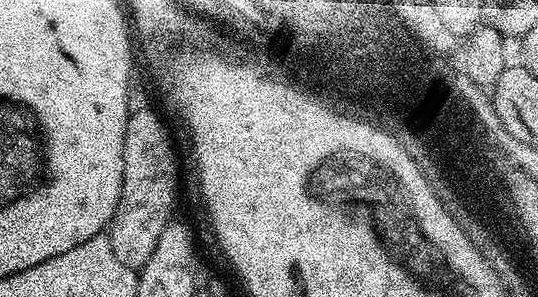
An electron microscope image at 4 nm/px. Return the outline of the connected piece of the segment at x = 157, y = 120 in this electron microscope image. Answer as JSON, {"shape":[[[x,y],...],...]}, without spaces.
{"shape":[[[153,108],[134,109],[127,120],[127,132],[123,136],[123,188],[121,199],[112,222],[107,227],[107,237],[115,256],[132,270],[140,271],[151,260],[155,243],[163,228],[174,217],[173,205],[177,202],[177,158],[173,155],[173,142],[165,122]]]}

